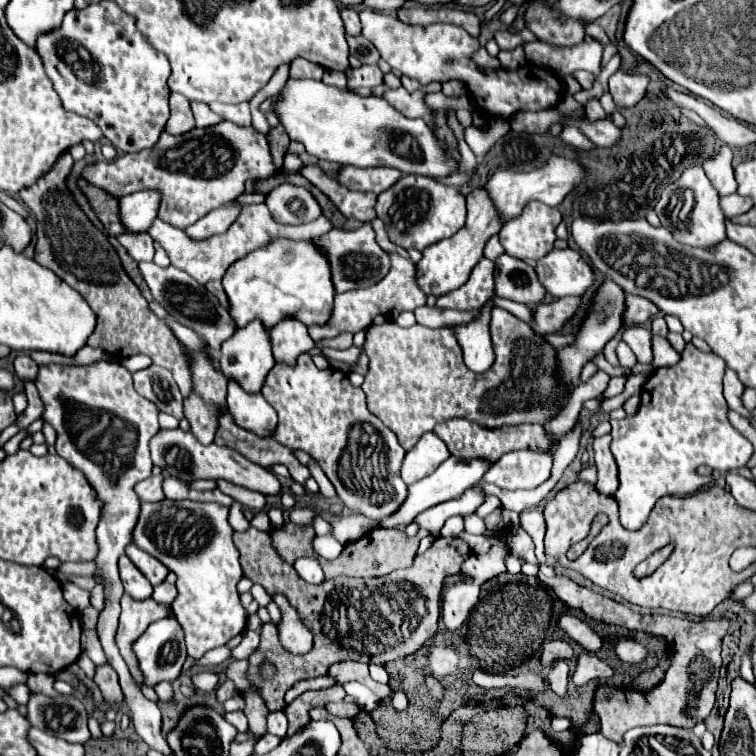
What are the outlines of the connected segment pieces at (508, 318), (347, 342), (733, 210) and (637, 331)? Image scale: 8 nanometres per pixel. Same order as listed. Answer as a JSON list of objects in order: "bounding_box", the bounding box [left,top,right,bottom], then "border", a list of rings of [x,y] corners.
[{"bounding_box":[362,308,570,450],"border":[[[502,308],[492,310],[492,322],[490,322],[490,334],[494,342],[496,362],[490,366],[490,370],[476,374],[466,368],[462,362],[460,348],[454,340],[454,334],[450,328],[438,328],[430,330],[424,326],[412,326],[402,330],[396,322],[380,324],[368,328],[364,352],[370,358],[370,372],[366,374],[366,380],[362,384],[362,390],[368,398],[368,410],[376,414],[394,434],[398,436],[400,444],[410,450],[424,432],[430,432],[434,424],[440,424],[446,418],[464,416],[474,422],[486,424],[486,428],[496,428],[502,424],[522,424],[522,422],[536,422],[536,424],[548,424],[552,422],[566,406],[566,400],[570,398],[570,390],[562,386],[560,372],[558,372],[558,350],[548,344],[548,340],[538,334],[534,328],[530,328],[526,322],[518,320],[516,316],[508,314]]]},{"bounding_box":[324,334,352,350],"border":[[[338,334],[336,338],[332,338],[332,340],[324,340],[324,346],[330,346],[330,348],[336,348],[336,350],[346,350],[346,348],[350,348],[352,346],[352,334]]]},{"bounding_box":[720,194,752,216],"border":[[[728,194],[728,196],[720,196],[720,206],[724,216],[734,216],[734,214],[742,214],[748,212],[752,208],[752,200],[738,196],[738,194]]]},{"bounding_box":[622,326,654,362],"border":[[[630,326],[630,328],[624,330],[622,340],[632,348],[632,352],[638,358],[638,362],[650,362],[654,358],[650,330],[646,330],[642,326]]]}]

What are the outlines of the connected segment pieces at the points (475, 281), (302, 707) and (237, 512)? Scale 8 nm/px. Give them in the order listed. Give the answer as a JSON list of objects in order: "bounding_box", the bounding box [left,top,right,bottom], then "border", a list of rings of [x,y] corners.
[{"bounding_box":[436,258,494,310],"border":[[[482,258],[466,284],[462,284],[458,290],[440,296],[436,300],[436,308],[452,308],[452,310],[478,310],[484,306],[484,302],[494,296],[494,262]]]},{"bounding_box":[286,686,344,736],"border":[[[332,686],[328,690],[320,690],[320,692],[304,692],[302,696],[298,696],[294,702],[290,702],[286,706],[286,716],[288,716],[288,734],[292,736],[294,732],[298,732],[300,728],[304,728],[308,724],[308,710],[314,706],[326,706],[328,702],[338,702],[344,698],[344,690],[340,686]]]},{"bounding_box":[228,502,250,532],"border":[[[234,502],[230,506],[230,518],[228,520],[230,520],[230,526],[237,532],[244,532],[250,528],[250,521],[244,518],[242,506],[238,502]]]}]

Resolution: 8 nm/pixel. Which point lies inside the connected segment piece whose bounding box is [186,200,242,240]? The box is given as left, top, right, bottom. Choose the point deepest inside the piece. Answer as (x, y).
(218, 220)

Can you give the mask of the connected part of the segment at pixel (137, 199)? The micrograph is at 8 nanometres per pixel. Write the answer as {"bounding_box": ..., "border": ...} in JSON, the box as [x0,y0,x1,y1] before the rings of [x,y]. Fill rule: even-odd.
{"bounding_box":[120,192,158,234],"border":[[[134,192],[120,198],[120,222],[128,234],[148,232],[158,214],[158,192]]]}

